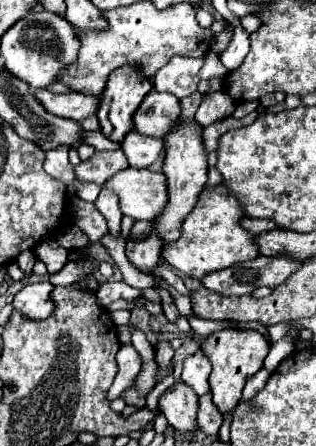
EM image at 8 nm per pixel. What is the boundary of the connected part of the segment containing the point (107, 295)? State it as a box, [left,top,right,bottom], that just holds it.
[96,281,142,309]

